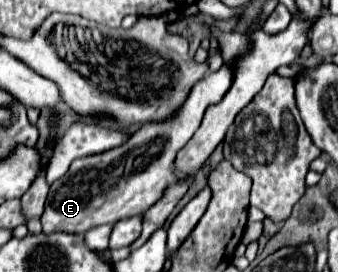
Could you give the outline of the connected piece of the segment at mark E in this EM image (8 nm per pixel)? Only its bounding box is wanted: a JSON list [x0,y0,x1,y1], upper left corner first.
[42,63,234,235]

